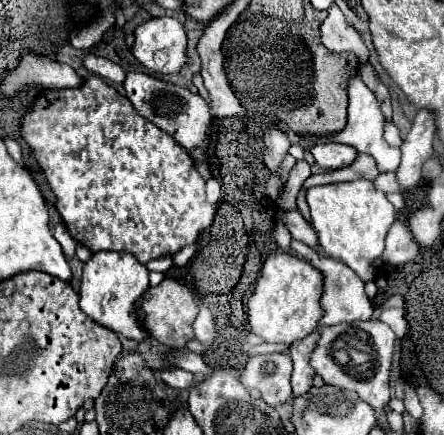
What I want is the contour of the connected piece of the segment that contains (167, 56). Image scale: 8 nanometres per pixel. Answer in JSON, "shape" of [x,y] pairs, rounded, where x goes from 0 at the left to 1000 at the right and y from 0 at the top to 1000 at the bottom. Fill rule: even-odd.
{"shape":[[[351,39],[306,67],[297,126],[338,163],[387,172],[419,145],[423,85],[392,39]]]}

